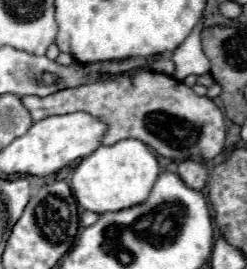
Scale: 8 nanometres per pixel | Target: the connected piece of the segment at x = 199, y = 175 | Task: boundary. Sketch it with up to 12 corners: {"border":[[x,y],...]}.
{"border":[[182,161],[178,175],[190,189],[206,185],[208,169],[202,161]]}

